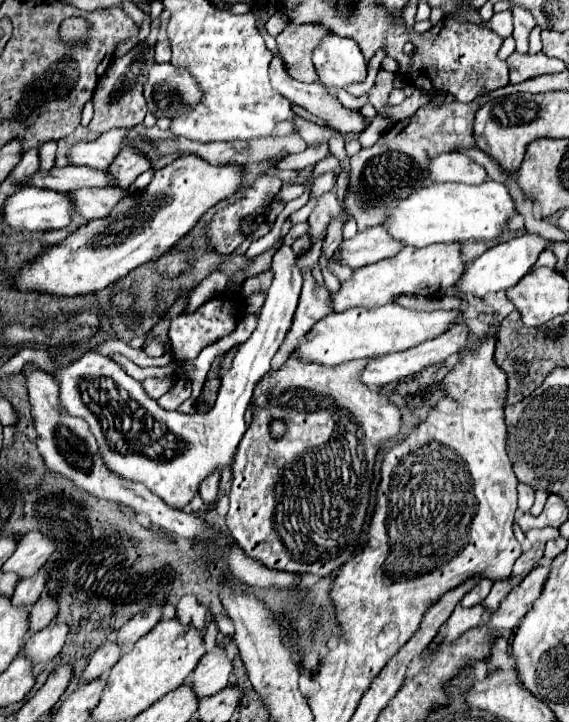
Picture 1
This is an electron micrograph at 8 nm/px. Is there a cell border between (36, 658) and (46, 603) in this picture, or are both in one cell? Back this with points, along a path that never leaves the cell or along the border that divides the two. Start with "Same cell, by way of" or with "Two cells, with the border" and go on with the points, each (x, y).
Two cells, with the border (28, 635), (36, 634), (37, 632), (39, 632), (39, 630), (43, 630), (43, 628), (46, 628), (49, 624), (52, 624), (52, 621), (55, 620)

